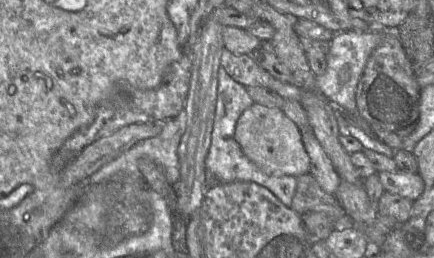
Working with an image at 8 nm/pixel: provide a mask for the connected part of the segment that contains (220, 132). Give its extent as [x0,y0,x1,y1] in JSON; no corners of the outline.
[206,65,297,207]

